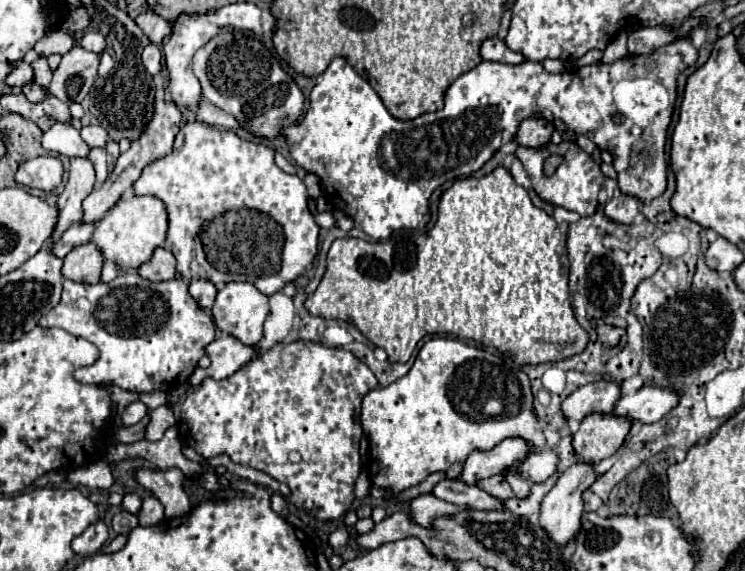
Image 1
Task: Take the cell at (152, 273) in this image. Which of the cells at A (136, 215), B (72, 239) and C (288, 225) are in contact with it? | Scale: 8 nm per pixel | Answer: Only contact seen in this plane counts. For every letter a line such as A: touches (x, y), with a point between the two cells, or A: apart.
A: touches (149, 258)
B: apart
C: touches (173, 255)

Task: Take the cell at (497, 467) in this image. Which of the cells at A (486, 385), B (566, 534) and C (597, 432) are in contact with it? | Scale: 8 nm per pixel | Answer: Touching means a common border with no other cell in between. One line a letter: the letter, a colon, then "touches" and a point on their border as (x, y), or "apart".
A: touches (519, 437)
B: apart
C: apart

